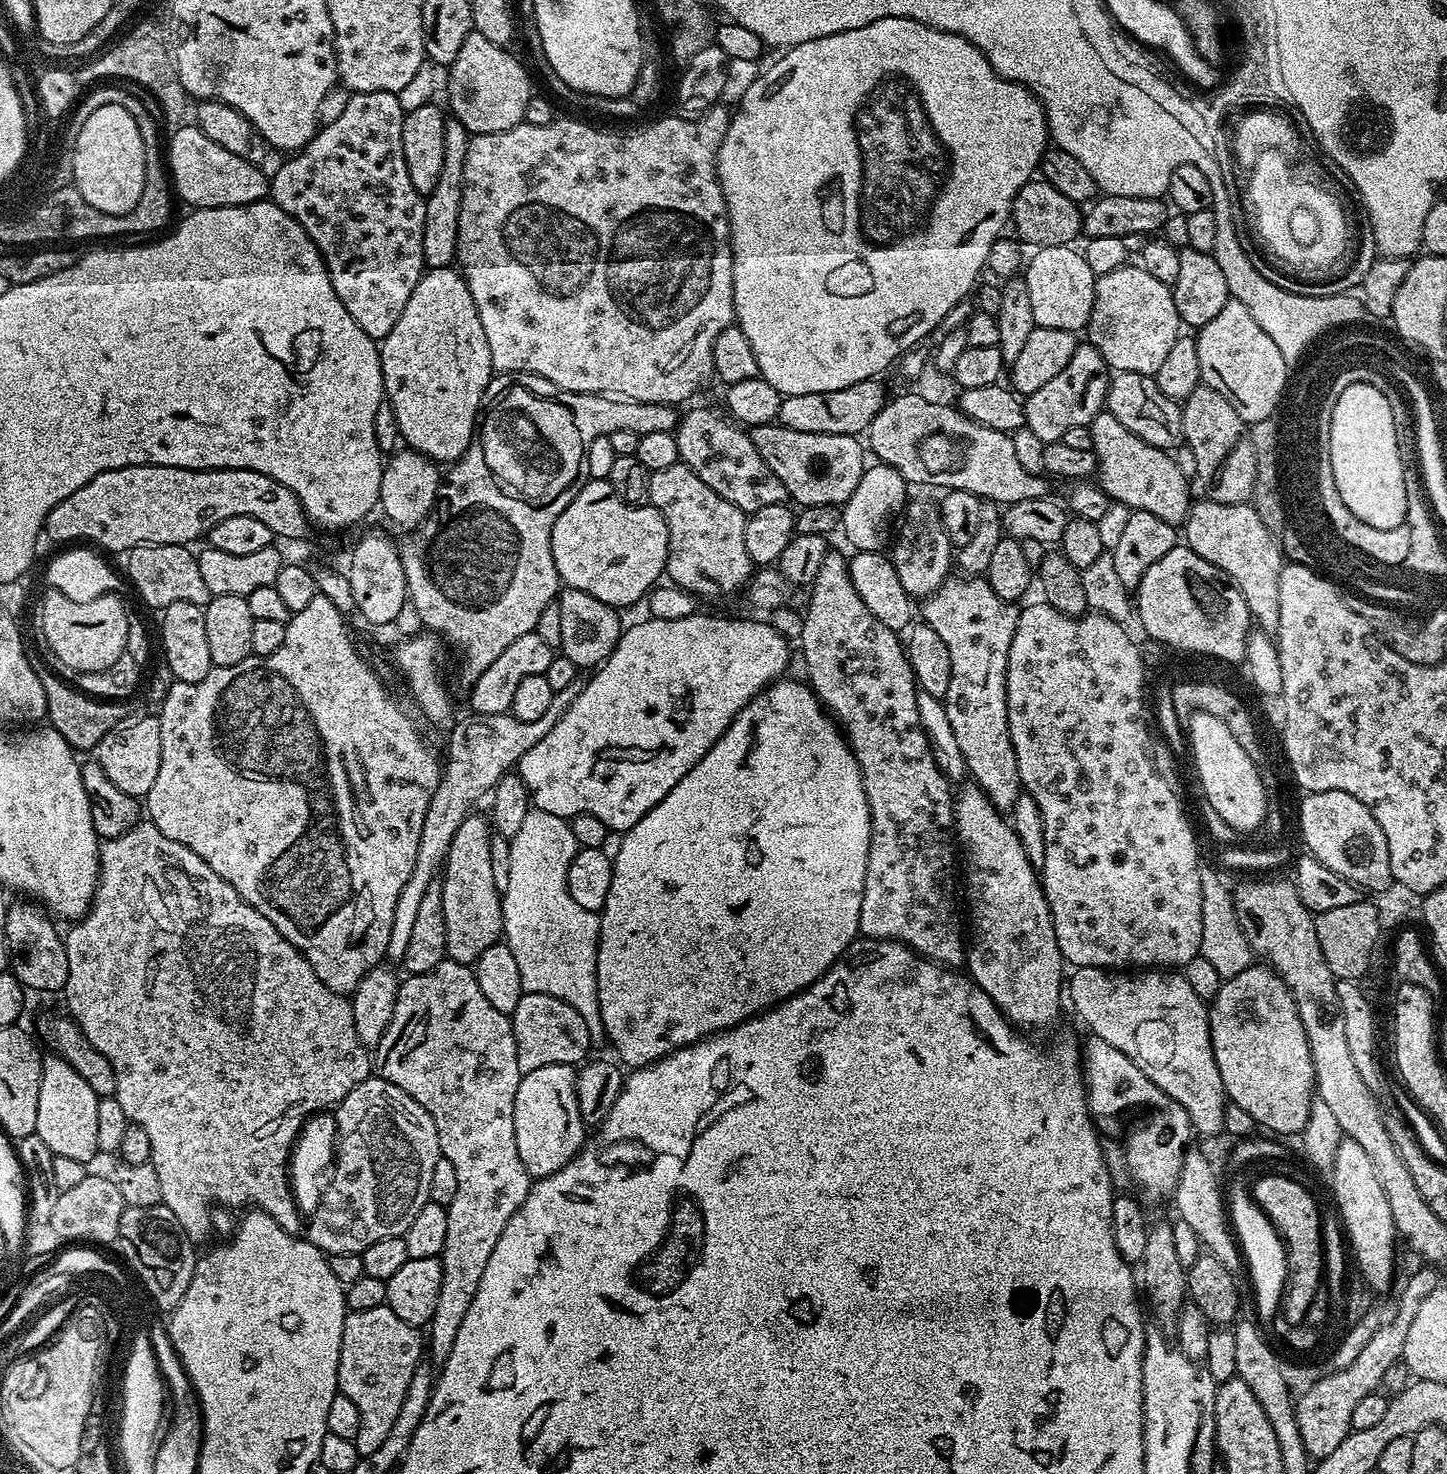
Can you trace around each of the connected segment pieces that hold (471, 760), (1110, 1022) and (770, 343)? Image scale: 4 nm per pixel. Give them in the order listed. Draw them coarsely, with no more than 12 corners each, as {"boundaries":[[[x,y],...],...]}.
{"boundaries":[[[580,689],[546,714],[457,719],[414,870],[394,905],[389,961],[403,961],[422,897],[458,826],[558,726]],[[1076,968],[1091,1035],[1221,1131],[1208,1008],[1176,970]],[[910,18],[787,49],[716,173],[781,397],[965,303],[1050,144]]]}

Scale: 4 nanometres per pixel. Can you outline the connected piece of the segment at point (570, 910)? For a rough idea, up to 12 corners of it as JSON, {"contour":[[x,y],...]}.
{"contour":[[571,823],[510,837],[502,936],[525,992],[600,1021],[600,917],[570,898]]}

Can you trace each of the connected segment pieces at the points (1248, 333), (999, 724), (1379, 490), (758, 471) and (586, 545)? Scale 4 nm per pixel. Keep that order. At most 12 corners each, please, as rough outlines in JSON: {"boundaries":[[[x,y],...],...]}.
{"boundaries":[[[1238,298],[1195,333],[1201,381],[1245,425],[1286,394],[1278,346]],[[956,575],[923,597],[950,649],[942,699],[967,775],[1022,794],[1006,706],[1021,609]],[[1342,391],[1330,462],[1342,502],[1378,530],[1406,523],[1390,403]],[[689,407],[679,463],[745,514],[789,499],[751,435]],[[609,480],[550,525],[561,581],[625,610],[668,567],[657,508]]]}

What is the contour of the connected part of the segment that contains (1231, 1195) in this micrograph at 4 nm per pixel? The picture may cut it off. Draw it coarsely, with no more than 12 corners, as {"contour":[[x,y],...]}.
{"contour":[[1231,1175],[1228,1217],[1250,1274],[1257,1319],[1282,1306],[1288,1258],[1251,1196]]}

